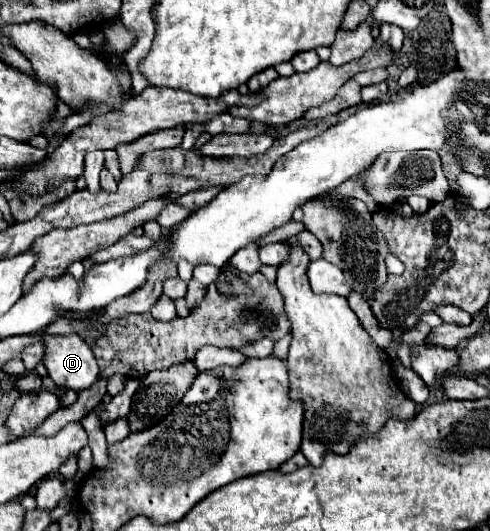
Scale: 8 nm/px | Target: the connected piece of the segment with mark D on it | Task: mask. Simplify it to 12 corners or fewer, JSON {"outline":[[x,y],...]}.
{"outline":[[77,335],[45,339],[43,365],[55,385],[89,389],[99,375]]}

